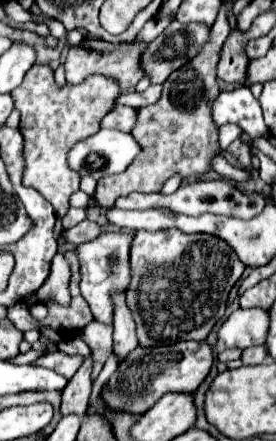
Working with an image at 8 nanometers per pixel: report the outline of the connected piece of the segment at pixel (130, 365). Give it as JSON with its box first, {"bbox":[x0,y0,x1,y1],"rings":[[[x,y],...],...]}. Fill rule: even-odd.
{"bbox":[102,342,214,414],"rings":[[[176,342],[170,346],[136,348],[112,374],[108,386],[102,392],[102,400],[112,410],[126,410],[144,414],[150,410],[166,392],[194,392],[208,376],[214,364],[214,352],[208,342]]]}

